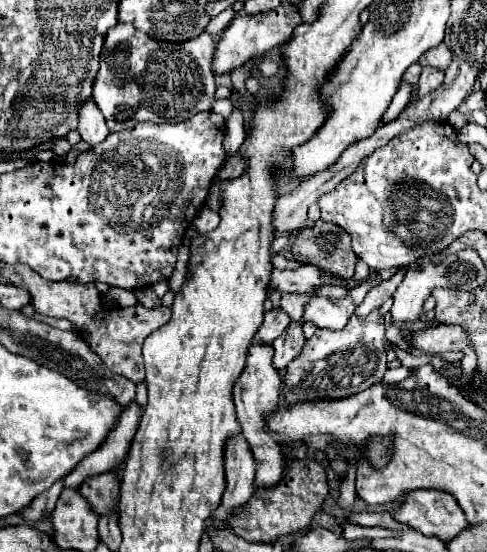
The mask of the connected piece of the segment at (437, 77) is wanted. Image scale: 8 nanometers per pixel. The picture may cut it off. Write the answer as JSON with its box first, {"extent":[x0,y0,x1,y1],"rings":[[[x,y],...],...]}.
{"extent":[419,68,445,98],"rings":[[[423,68],[421,80],[419,80],[419,98],[425,96],[427,92],[439,88],[441,82],[443,82],[443,76],[445,76],[443,70],[437,70],[437,68]]]}

